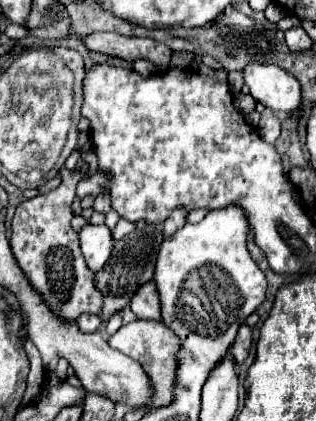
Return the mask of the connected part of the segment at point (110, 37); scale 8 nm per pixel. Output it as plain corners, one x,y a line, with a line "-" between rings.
96,32
86,36
83,41
90,51
117,56
129,62
145,58
155,66
167,66
173,54
165,44
159,44
151,38
127,38
117,36
115,32

